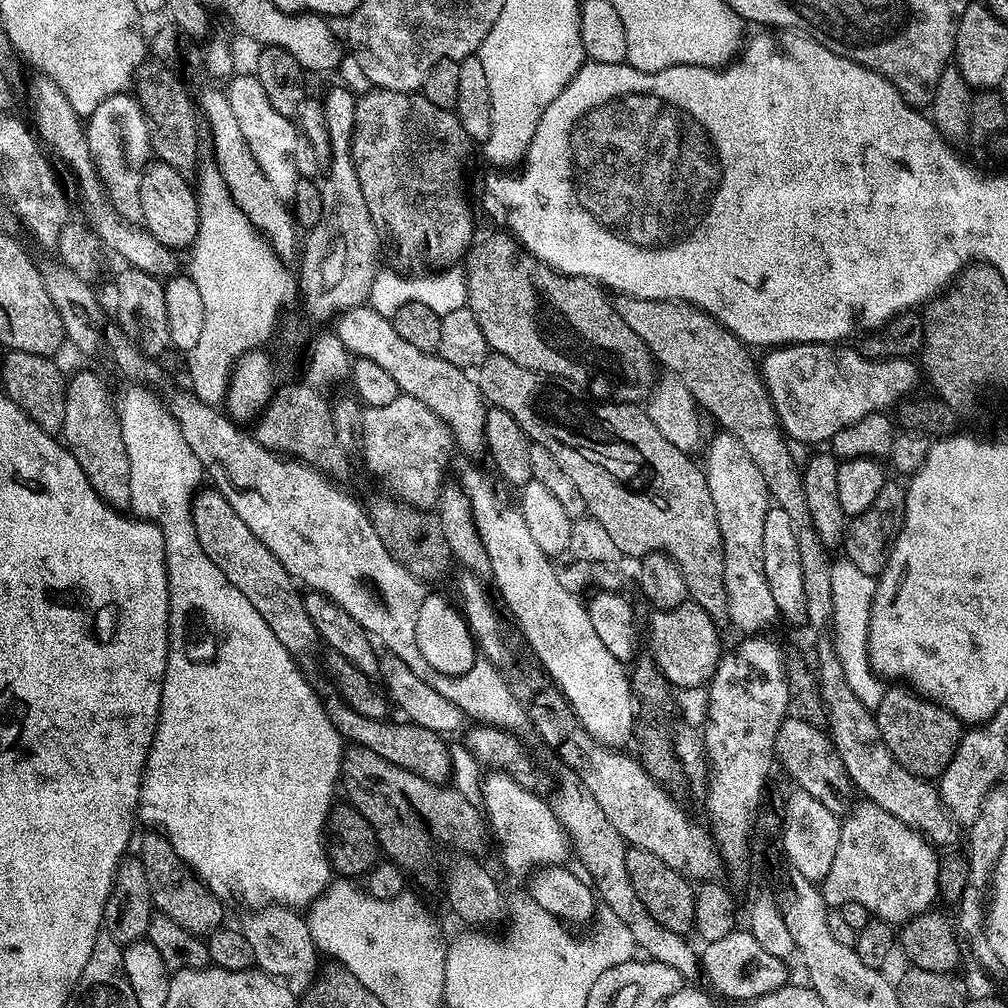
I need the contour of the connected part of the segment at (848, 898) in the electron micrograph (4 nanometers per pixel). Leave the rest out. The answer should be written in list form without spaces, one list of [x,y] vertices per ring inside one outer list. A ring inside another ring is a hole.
[[[861,799],[861,804],[853,810],[847,817],[843,817],[840,825],[840,837],[838,838],[838,854],[834,854],[834,866],[830,866],[830,874],[826,874],[826,878],[822,881],[822,891],[824,894],[824,902],[829,906],[841,906],[848,902],[858,902],[859,905],[866,906],[866,910],[875,916],[875,919],[884,920],[885,923],[893,926],[903,926],[909,920],[913,920],[915,916],[921,916],[924,912],[929,911],[933,907],[932,903],[937,903],[940,894],[940,865],[942,856],[939,856],[937,849],[931,840],[924,833],[912,828],[909,824],[895,817],[894,814],[887,812],[878,804],[872,803],[871,800]]]

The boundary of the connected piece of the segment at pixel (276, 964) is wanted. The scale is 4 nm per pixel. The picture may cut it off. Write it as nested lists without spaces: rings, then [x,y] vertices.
[[[268,906],[256,912],[245,924],[242,931],[248,937],[254,950],[254,961],[260,970],[280,980],[289,990],[303,994],[312,987],[317,975],[316,955],[318,949],[312,940],[308,921],[297,911],[286,906]]]

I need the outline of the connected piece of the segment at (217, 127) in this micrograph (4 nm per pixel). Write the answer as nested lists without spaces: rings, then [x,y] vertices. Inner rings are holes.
[[[208,88],[198,96],[198,108],[201,113],[208,115],[208,124],[212,127],[212,144],[214,146],[214,162],[224,175],[228,189],[241,210],[250,218],[252,225],[267,238],[272,249],[285,262],[295,261],[298,249],[302,244],[302,236],[298,231],[298,225],[290,211],[289,205],[274,194],[270,182],[266,182],[266,176],[258,166],[254,154],[250,154],[250,146],[246,146],[246,138],[242,138],[242,130],[238,126],[238,118],[234,110],[230,110],[230,102],[223,91],[216,88]]]

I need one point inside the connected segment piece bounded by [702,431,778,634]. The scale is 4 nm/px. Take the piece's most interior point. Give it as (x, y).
(741, 498)

